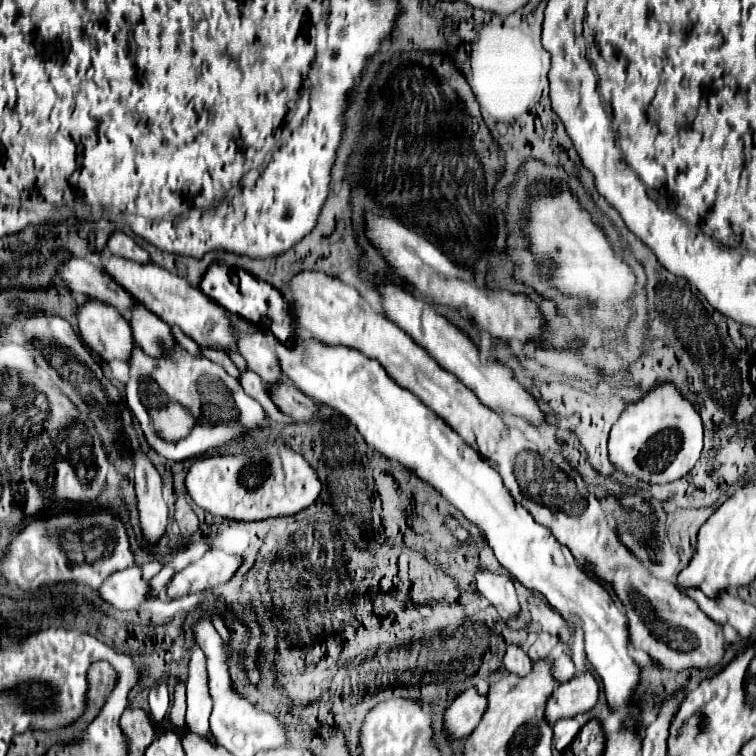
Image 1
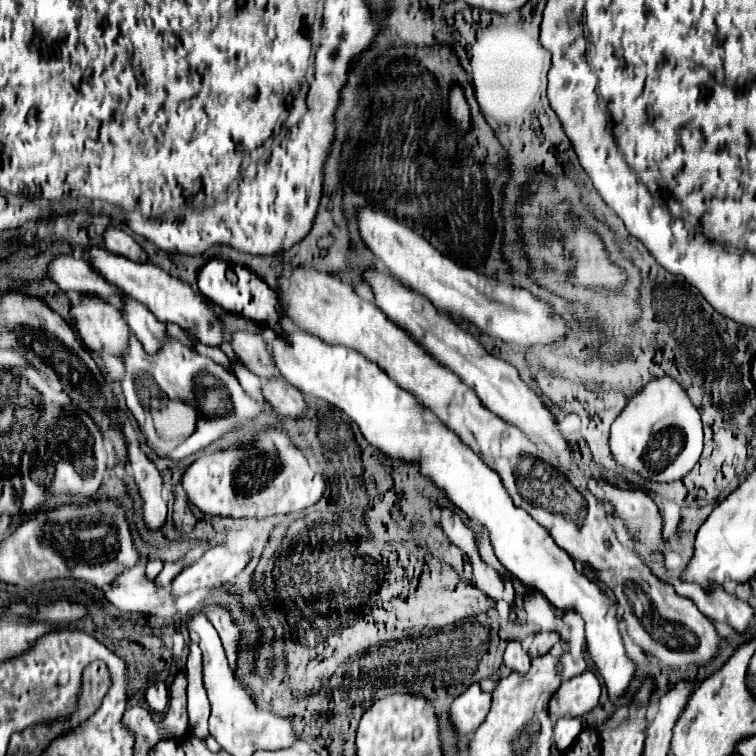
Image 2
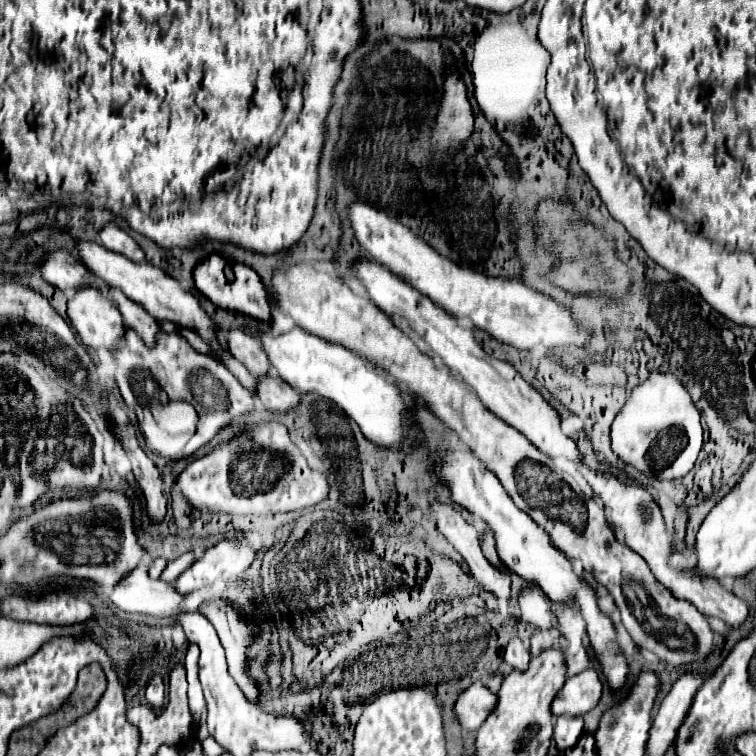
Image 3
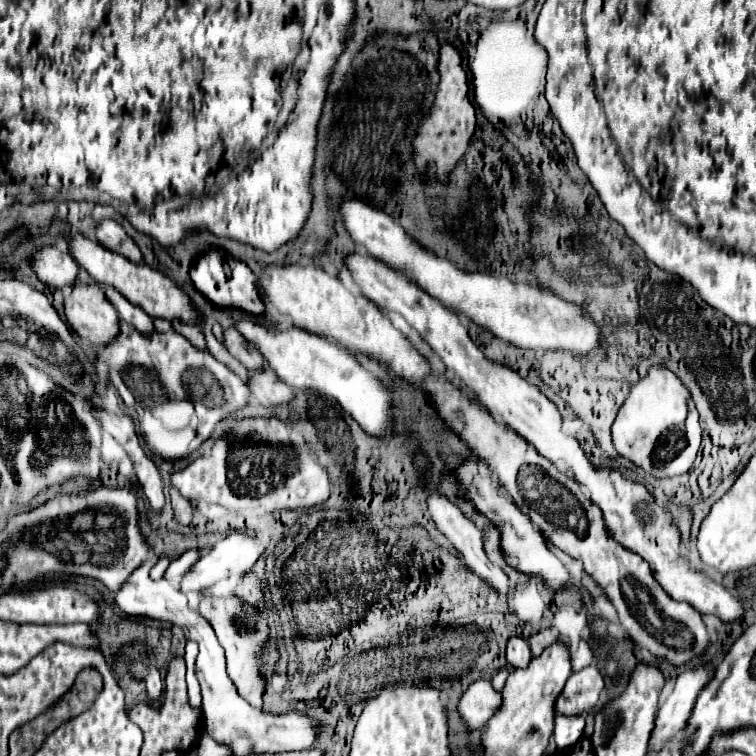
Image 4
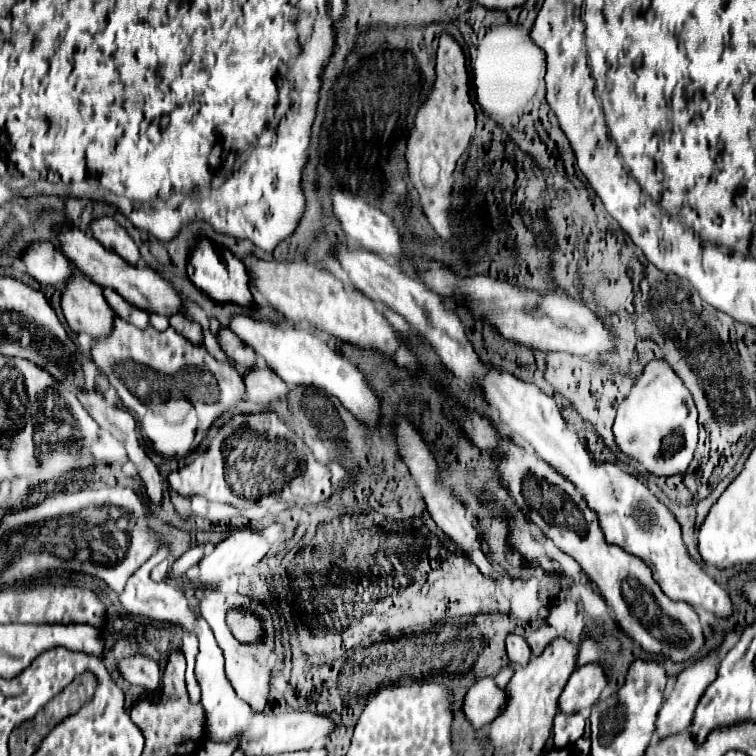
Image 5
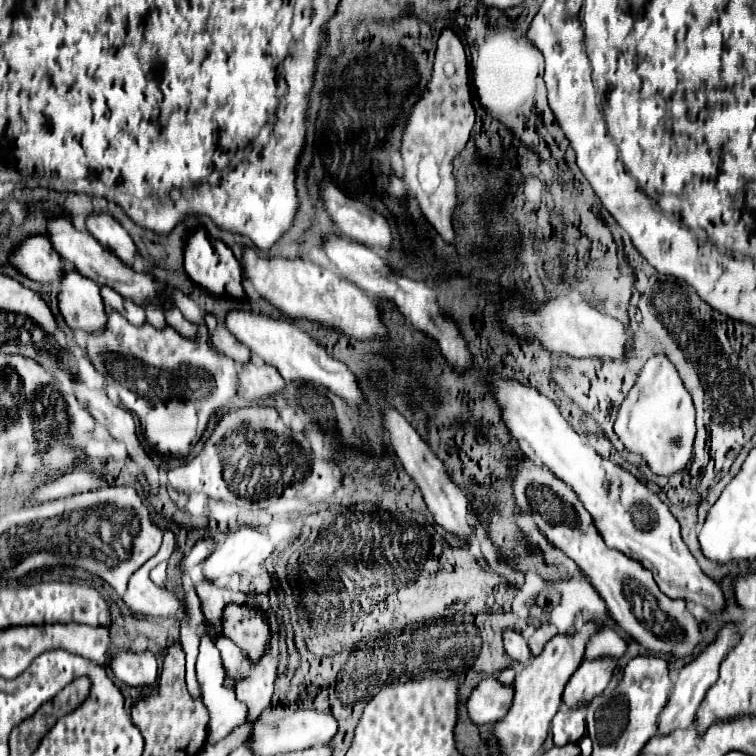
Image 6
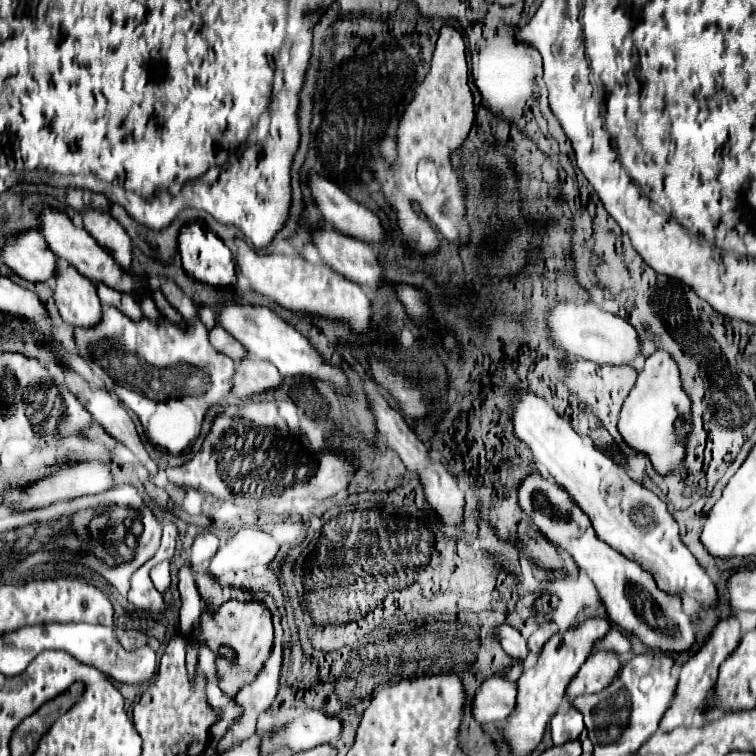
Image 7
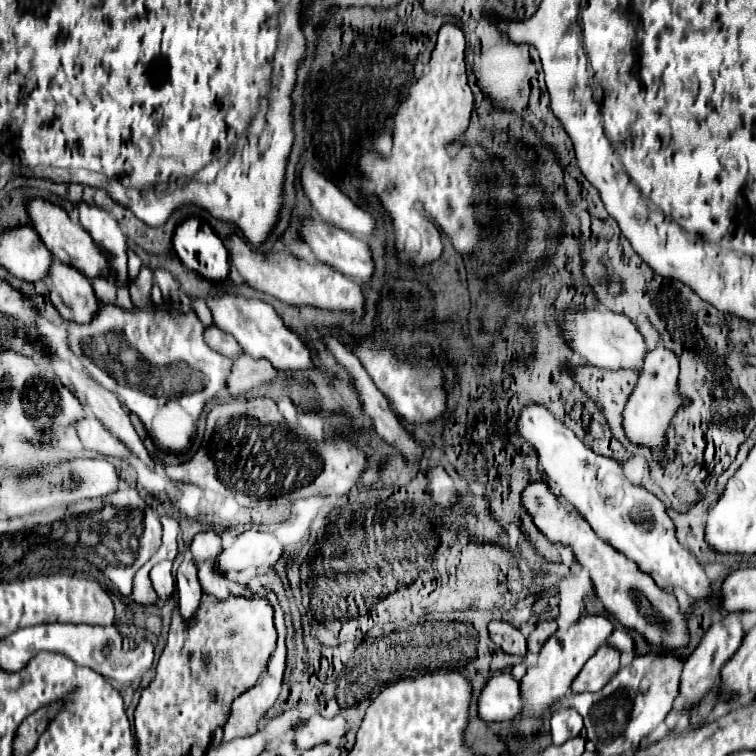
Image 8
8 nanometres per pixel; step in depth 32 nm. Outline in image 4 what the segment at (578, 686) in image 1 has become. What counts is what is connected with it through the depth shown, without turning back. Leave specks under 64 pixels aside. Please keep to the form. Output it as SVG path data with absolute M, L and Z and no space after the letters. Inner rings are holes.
M586 666L574 672L556 700L556 714L572 716L582 714L584 710L592 710L598 704L602 690L604 676L598 666Z

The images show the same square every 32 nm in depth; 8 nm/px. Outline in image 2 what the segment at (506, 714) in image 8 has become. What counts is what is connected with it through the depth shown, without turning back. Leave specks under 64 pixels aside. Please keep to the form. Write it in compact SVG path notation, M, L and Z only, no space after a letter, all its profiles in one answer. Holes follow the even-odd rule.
M474 682L466 692L462 692L450 708L452 724L458 728L458 734L472 734L488 714L492 704L492 694L484 692L478 682Z

